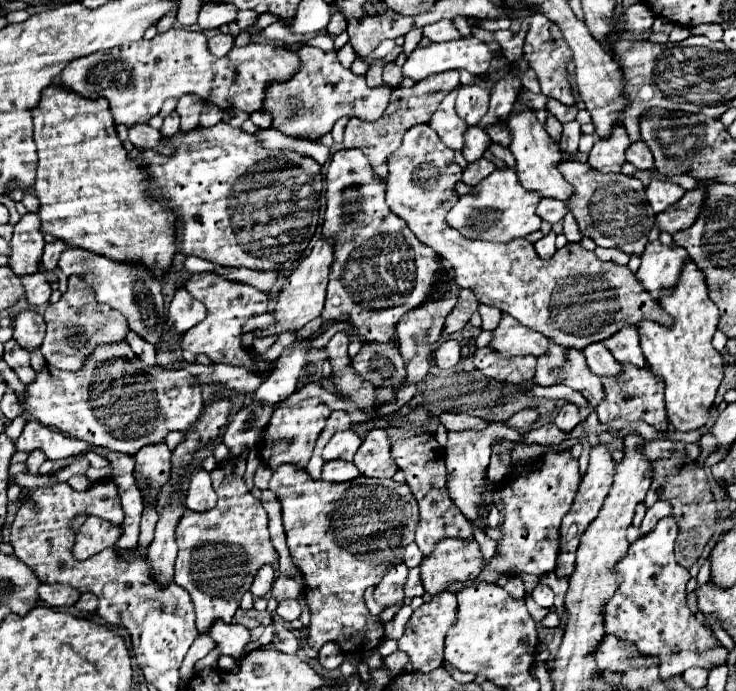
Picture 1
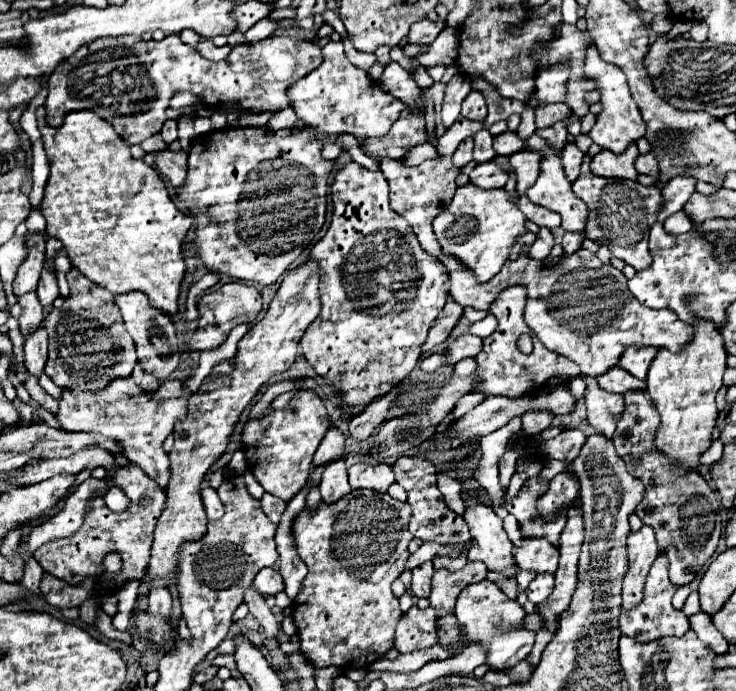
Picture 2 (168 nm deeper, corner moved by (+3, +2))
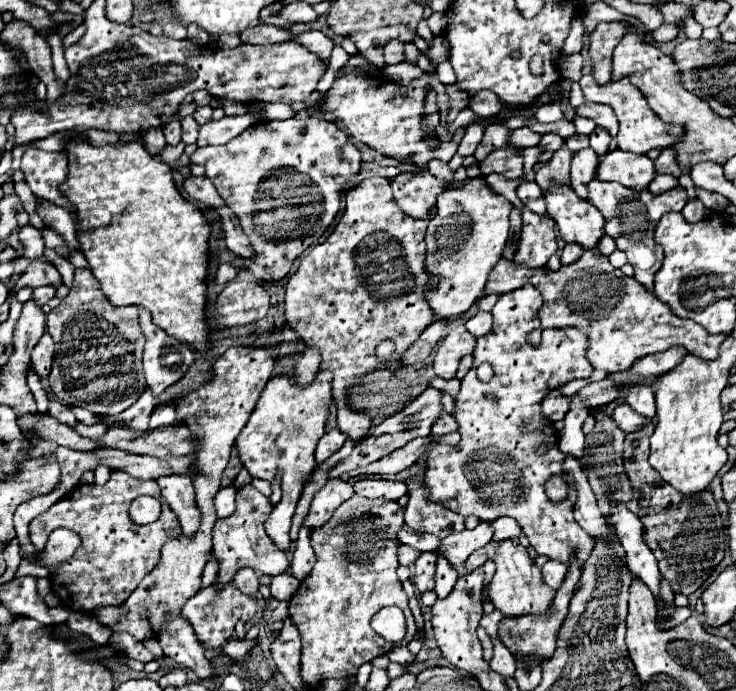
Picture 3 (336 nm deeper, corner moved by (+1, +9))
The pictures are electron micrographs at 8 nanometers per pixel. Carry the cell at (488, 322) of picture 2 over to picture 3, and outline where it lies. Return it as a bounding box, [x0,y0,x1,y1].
[465,312,491,338]

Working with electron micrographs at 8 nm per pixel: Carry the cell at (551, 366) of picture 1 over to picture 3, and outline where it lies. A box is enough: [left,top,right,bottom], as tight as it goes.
[613,404,647,434]

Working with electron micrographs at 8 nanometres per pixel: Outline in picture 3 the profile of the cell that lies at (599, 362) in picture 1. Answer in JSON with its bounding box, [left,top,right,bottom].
[621,386,657,420]

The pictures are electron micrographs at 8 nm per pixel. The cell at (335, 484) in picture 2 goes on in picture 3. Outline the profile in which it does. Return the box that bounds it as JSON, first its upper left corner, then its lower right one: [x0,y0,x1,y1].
[303,478,353,530]

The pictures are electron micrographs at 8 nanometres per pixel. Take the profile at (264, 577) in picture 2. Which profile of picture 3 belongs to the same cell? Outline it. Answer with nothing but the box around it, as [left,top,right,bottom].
[269,572,299,600]

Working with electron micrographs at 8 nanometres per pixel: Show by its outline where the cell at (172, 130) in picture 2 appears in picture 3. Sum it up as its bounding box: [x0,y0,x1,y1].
[163,118,181,146]

